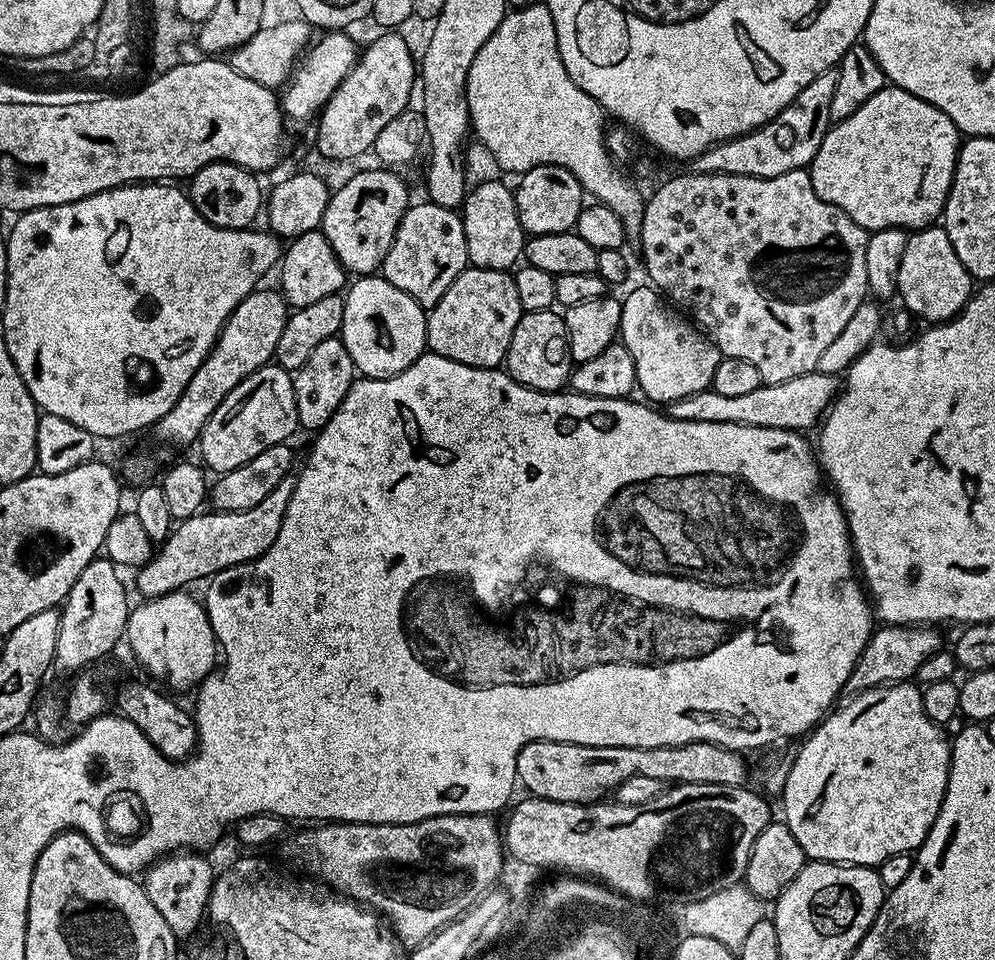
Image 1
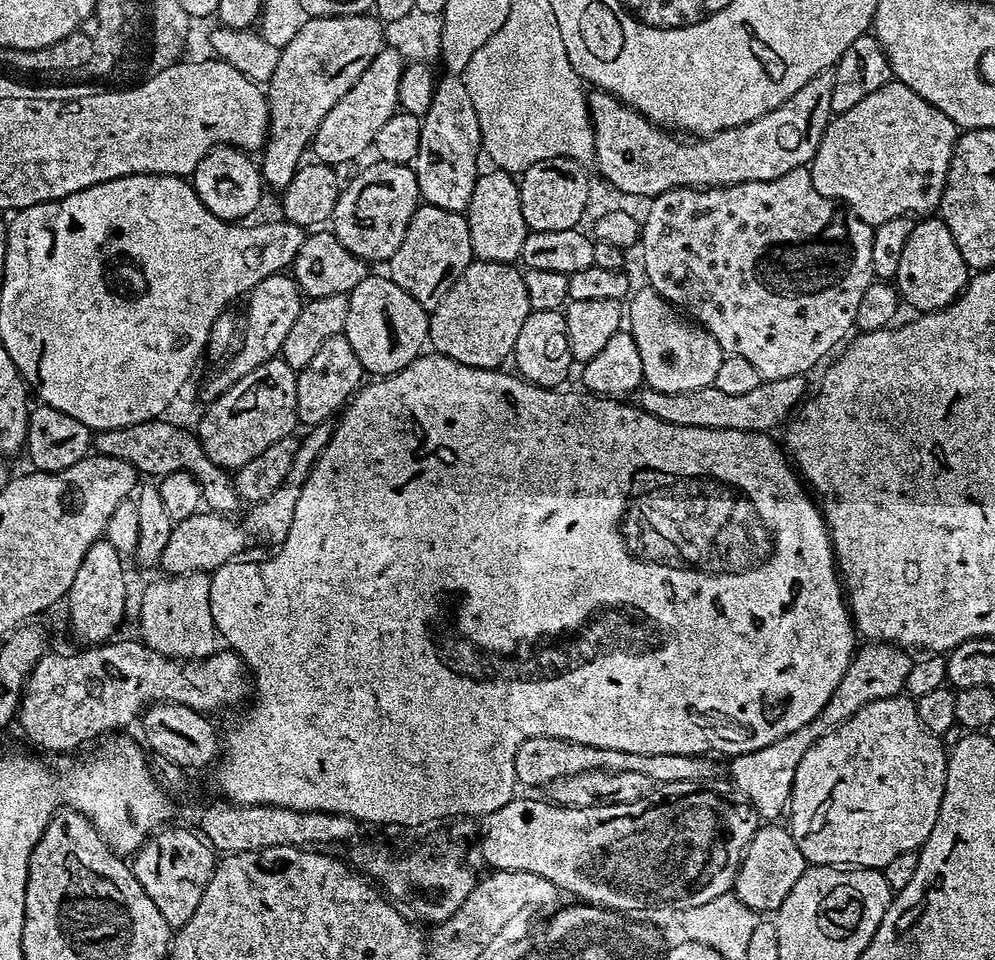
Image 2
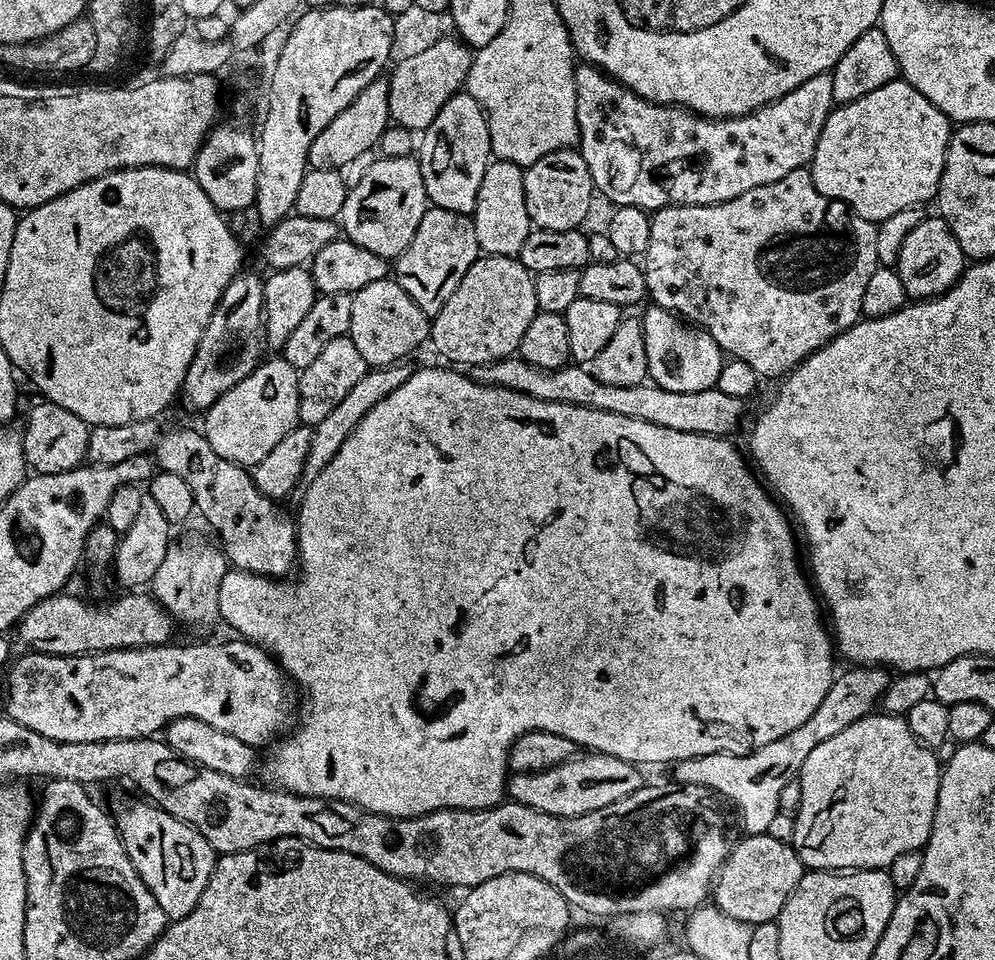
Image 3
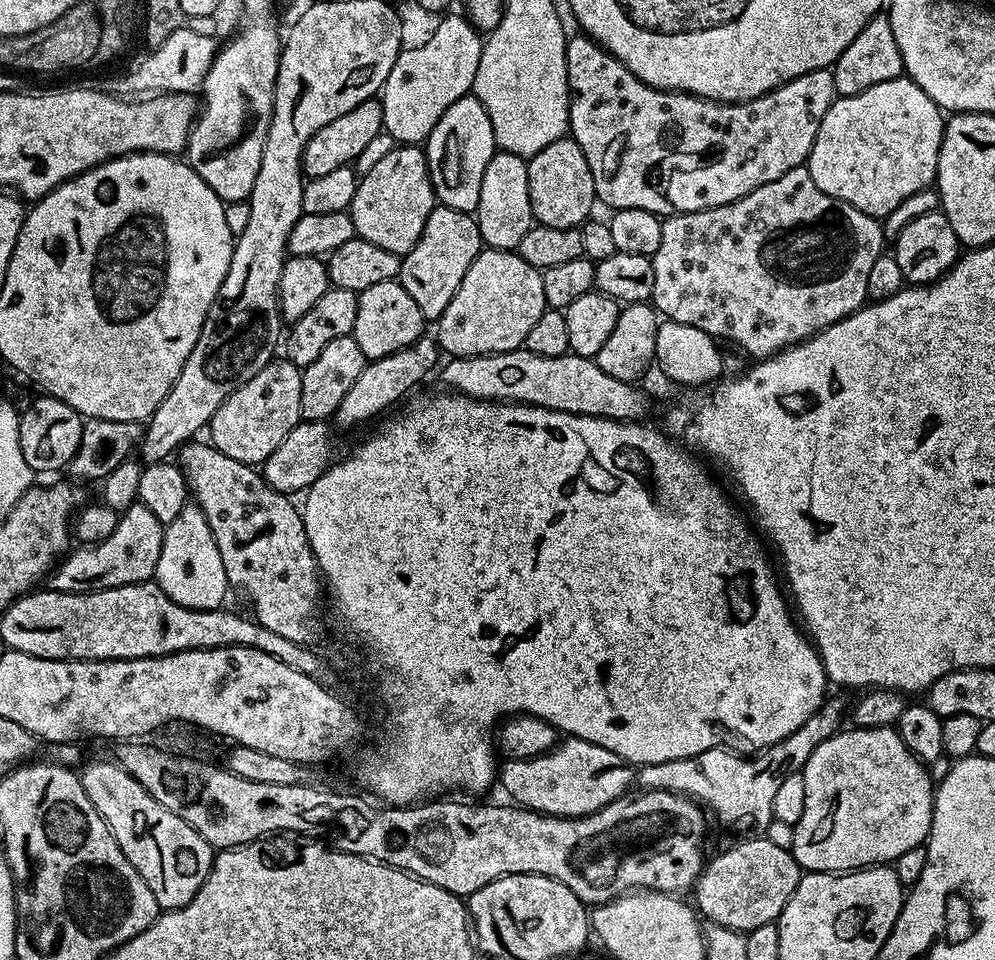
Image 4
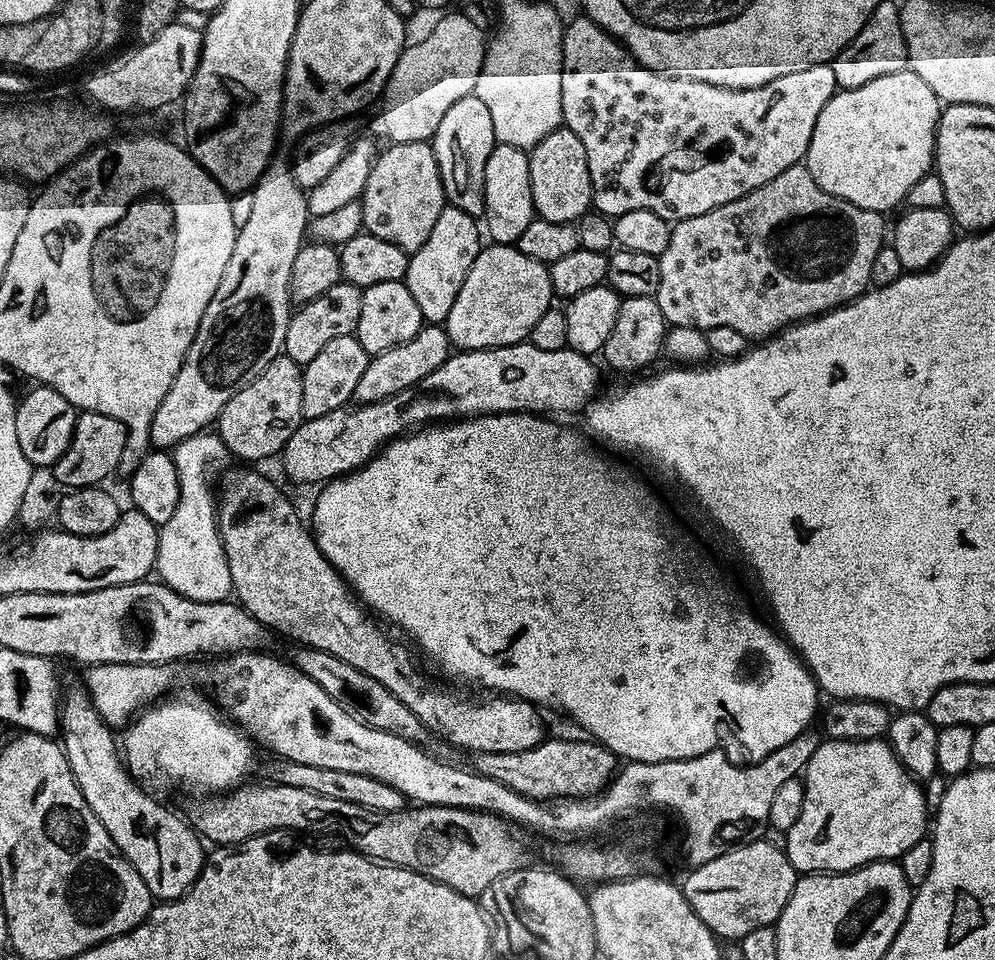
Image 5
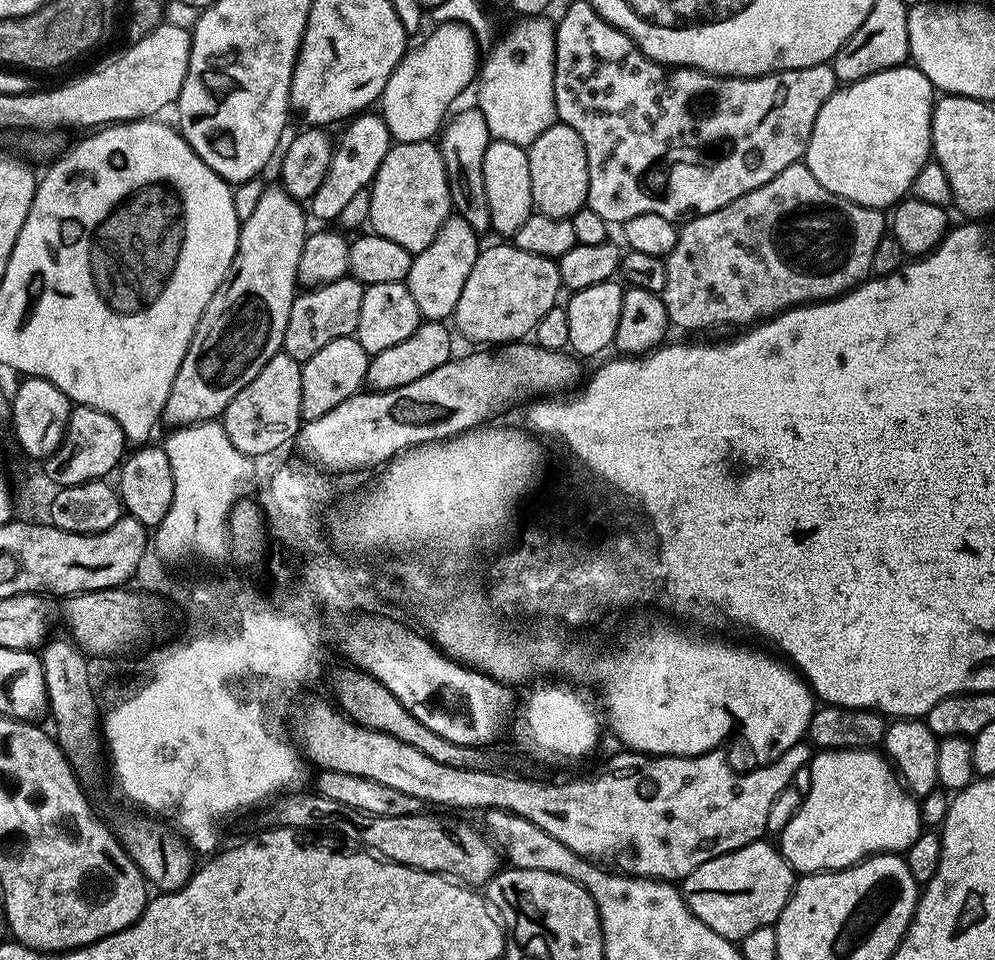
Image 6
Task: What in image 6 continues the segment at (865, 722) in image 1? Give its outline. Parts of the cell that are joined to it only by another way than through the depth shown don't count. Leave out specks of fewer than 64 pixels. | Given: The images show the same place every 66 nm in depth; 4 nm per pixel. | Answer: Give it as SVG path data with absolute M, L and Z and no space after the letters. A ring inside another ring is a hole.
M871 748L854 750L820 750L813 755L807 769L808 793L800 809L780 832L778 847L793 873L837 872L877 854L904 854L920 837L920 808L917 797L904 787L896 769L879 751Z

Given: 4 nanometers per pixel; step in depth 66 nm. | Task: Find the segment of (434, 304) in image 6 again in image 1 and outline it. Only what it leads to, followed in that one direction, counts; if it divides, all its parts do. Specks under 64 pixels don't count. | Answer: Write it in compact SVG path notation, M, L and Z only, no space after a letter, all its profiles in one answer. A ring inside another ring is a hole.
M431 202L413 203L404 211L402 222L394 234L390 254L386 254L382 275L398 290L410 294L418 303L431 306L450 290L454 278L469 267L466 250L466 230L459 211L443 208Z

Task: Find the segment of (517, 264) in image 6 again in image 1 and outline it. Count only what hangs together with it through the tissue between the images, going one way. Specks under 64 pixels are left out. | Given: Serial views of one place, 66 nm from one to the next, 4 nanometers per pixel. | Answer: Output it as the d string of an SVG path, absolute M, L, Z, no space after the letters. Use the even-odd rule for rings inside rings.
M469 266L461 276L454 278L450 290L446 290L427 313L427 351L466 366L500 368L505 363L510 338L514 338L514 326L518 326L521 315L518 288L511 271Z

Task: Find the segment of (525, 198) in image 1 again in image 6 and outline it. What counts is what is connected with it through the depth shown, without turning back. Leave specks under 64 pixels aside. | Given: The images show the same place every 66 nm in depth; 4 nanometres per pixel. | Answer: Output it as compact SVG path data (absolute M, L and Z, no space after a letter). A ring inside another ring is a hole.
M559 122L551 124L534 142L527 145L528 161L530 162L530 194L532 207L539 215L550 218L571 218L580 208L588 203L588 187L590 186L590 170L586 162L586 146L582 146L582 138L578 130Z

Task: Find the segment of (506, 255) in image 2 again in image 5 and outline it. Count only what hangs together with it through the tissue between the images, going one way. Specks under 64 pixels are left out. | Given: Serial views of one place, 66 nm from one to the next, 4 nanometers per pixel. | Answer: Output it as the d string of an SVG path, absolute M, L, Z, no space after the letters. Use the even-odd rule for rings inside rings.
M497 143L492 149L490 158L486 158L482 224L486 229L487 239L494 244L515 245L522 230L526 230L526 226L530 226L530 222L534 219L535 210L530 190L528 152L523 148Z

